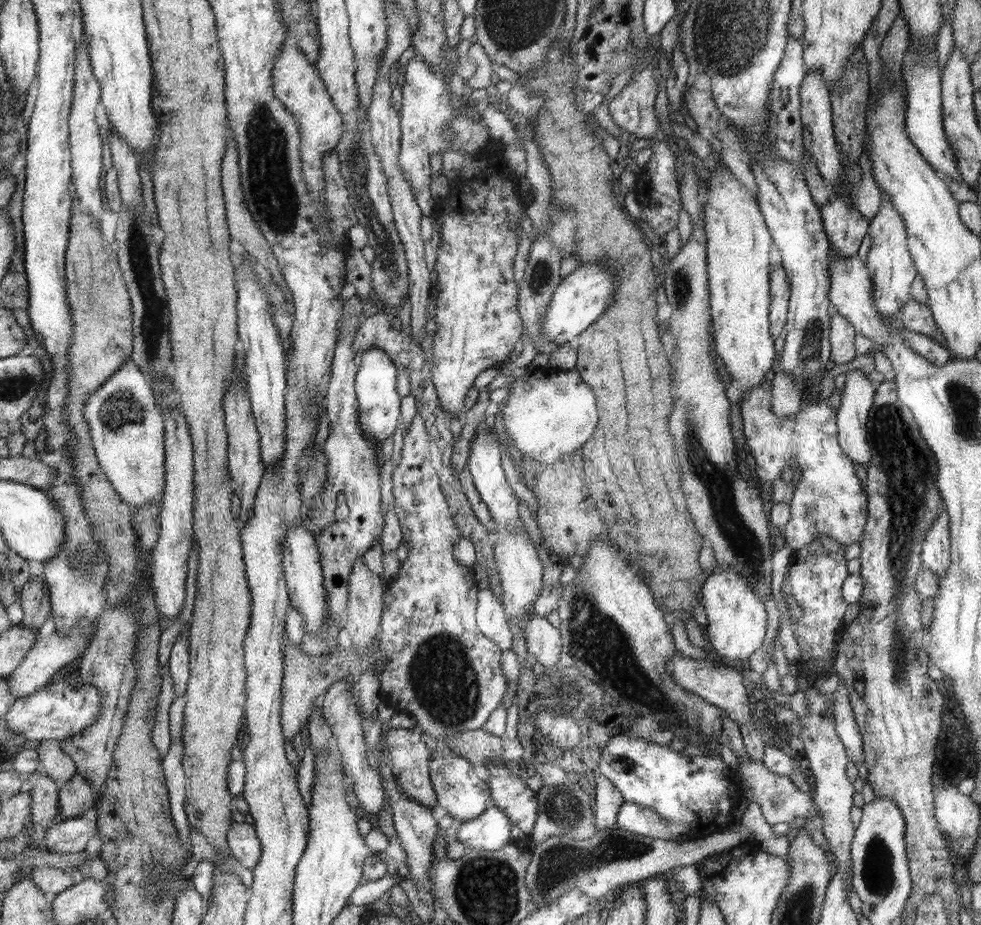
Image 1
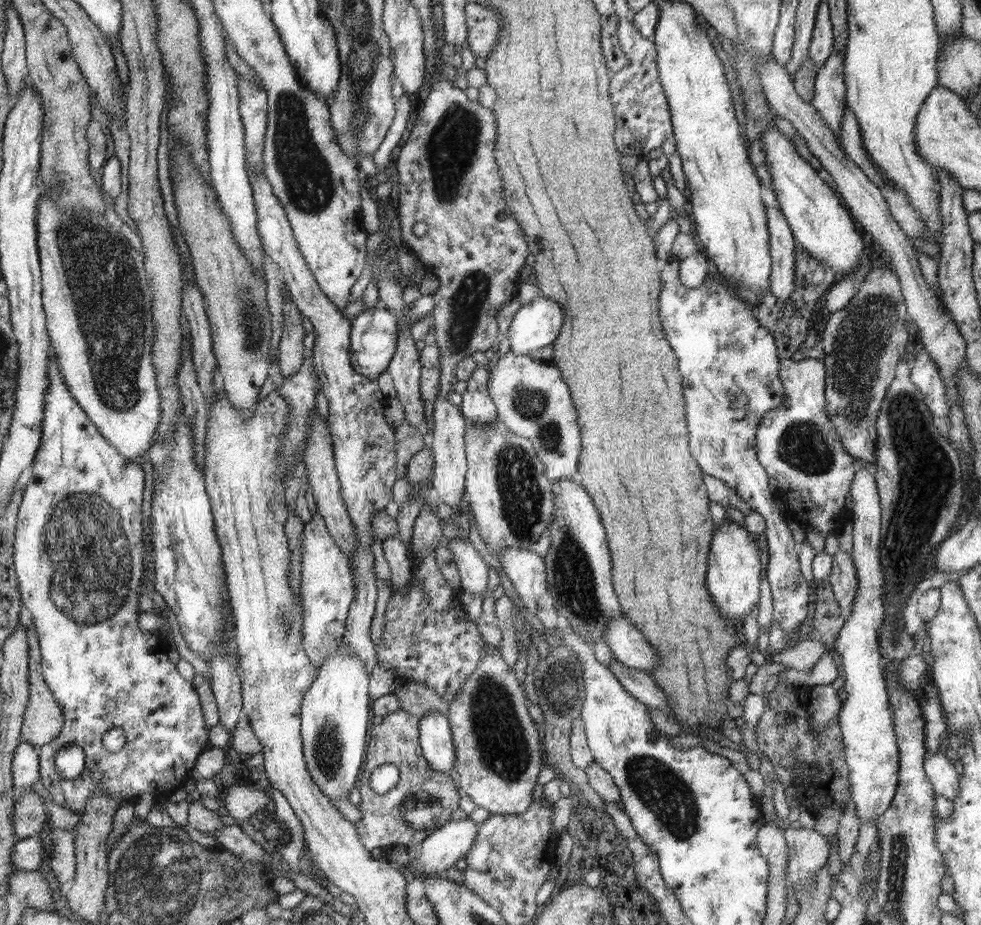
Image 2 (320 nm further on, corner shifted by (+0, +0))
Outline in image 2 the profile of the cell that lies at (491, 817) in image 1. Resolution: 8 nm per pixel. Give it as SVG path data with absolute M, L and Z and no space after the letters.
M471 819L450 820L420 844L420 854L409 868L420 876L445 876L445 872L469 854L479 831Z

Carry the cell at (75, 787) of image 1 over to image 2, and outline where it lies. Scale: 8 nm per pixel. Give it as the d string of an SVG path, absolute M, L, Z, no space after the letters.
M32 791L25 793L14 808L14 828L18 828L18 839L34 834L44 834L50 820L40 795Z

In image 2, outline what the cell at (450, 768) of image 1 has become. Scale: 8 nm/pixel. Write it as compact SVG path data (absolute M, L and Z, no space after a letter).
M428 712L420 719L420 746L425 759L436 772L452 776L456 752L449 719L442 712Z

